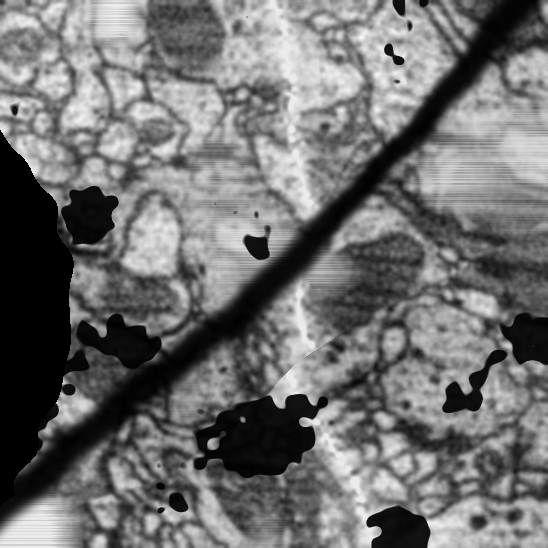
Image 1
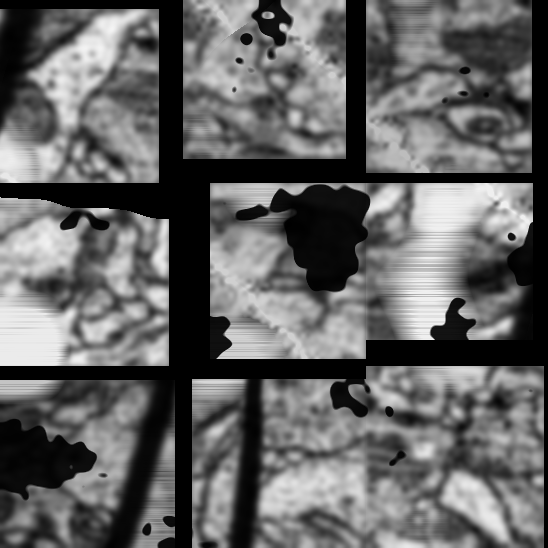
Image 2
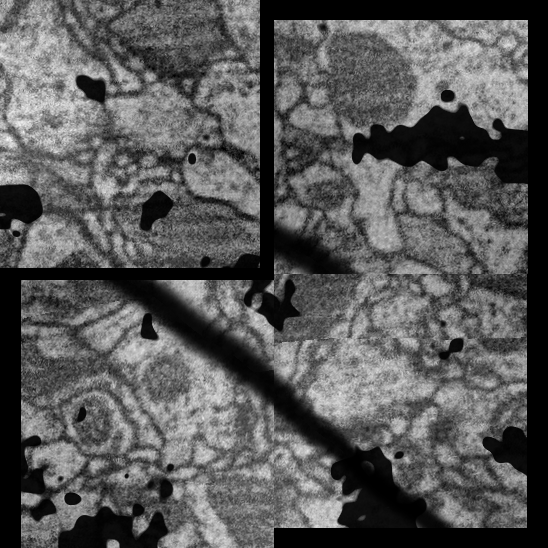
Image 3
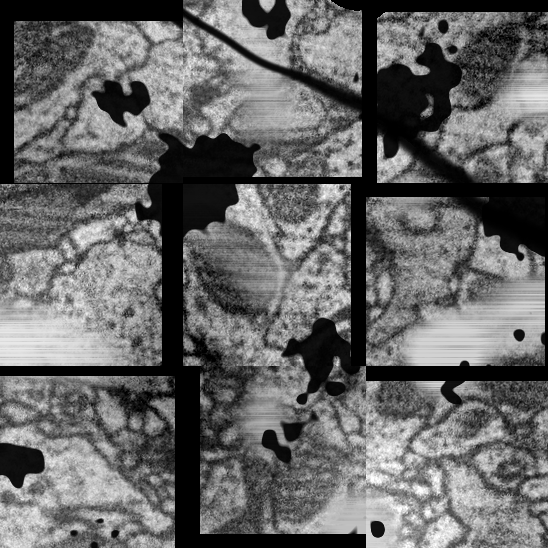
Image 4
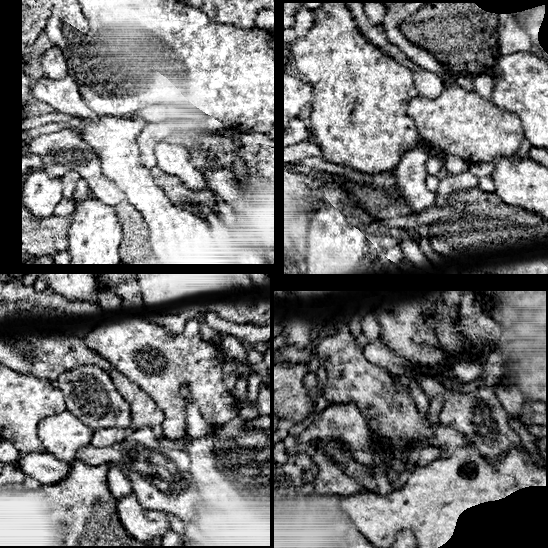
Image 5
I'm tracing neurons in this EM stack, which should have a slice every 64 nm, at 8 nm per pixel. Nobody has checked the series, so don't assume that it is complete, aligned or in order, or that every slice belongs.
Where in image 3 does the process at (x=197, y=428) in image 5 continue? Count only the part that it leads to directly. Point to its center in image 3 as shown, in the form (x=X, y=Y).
(x=201, y=457)

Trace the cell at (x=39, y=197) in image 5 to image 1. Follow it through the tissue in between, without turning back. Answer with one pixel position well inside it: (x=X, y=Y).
(x=116, y=145)

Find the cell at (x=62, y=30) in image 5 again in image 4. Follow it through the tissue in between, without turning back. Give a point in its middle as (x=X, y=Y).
(x=472, y=42)

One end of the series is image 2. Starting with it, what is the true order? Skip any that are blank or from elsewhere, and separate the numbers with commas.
2, 4, 1, 3, 5

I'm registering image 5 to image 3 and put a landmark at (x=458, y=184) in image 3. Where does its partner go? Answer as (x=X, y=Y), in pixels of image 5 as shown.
(x=203, y=143)

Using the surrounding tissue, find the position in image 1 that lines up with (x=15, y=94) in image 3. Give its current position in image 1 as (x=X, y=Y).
(x=379, y=97)

